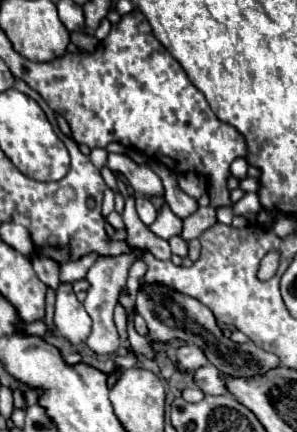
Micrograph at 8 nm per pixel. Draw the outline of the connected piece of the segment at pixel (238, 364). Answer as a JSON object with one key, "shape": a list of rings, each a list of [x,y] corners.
{"shape":[[[145,283],[139,287],[137,303],[135,303],[139,315],[145,317],[149,325],[149,337],[157,341],[169,341],[169,339],[185,339],[187,343],[197,343],[205,351],[209,363],[213,363],[219,373],[233,373],[233,377],[251,377],[257,373],[265,373],[269,369],[275,369],[279,365],[277,355],[259,349],[251,341],[239,345],[233,343],[223,335],[223,331],[217,327],[215,317],[209,307],[201,305],[197,299],[179,293],[167,285],[161,283]]]}

